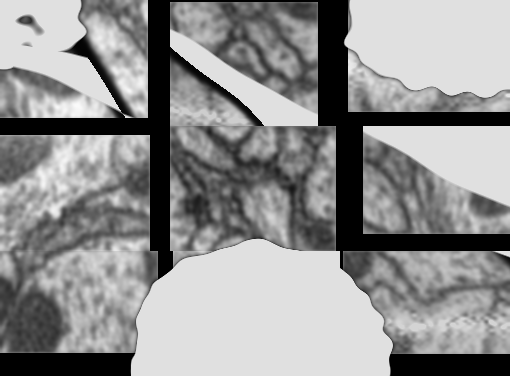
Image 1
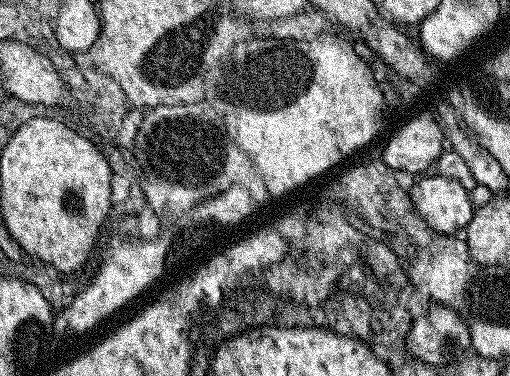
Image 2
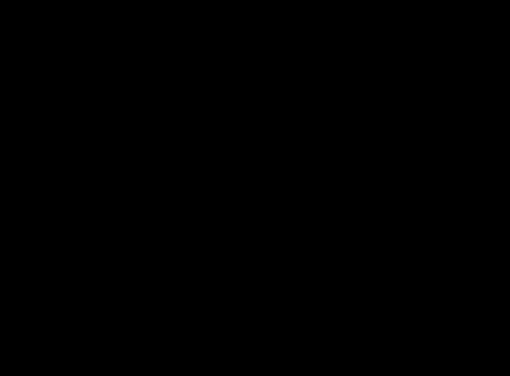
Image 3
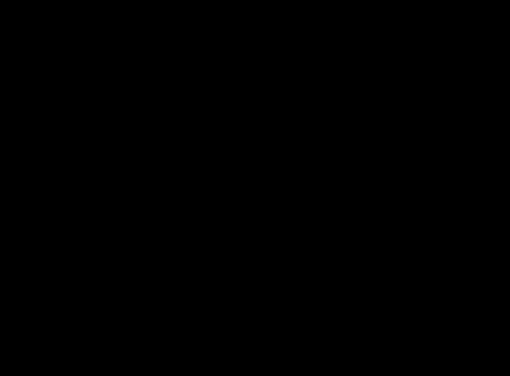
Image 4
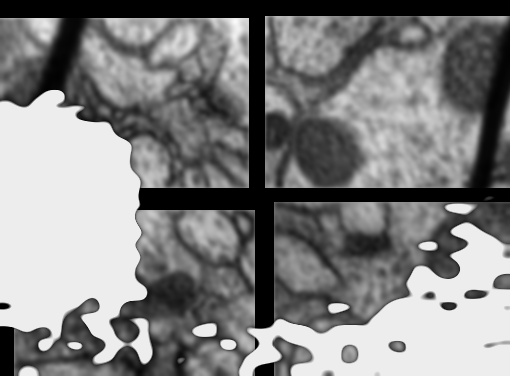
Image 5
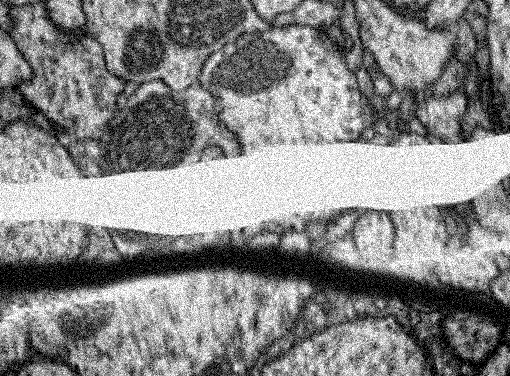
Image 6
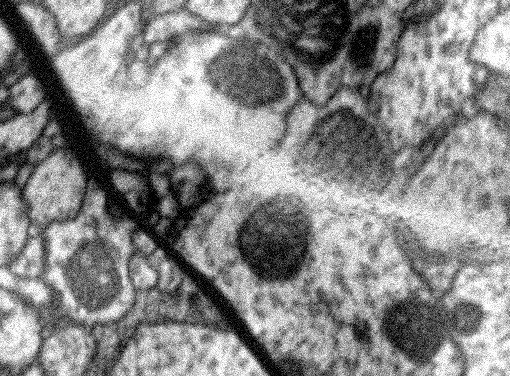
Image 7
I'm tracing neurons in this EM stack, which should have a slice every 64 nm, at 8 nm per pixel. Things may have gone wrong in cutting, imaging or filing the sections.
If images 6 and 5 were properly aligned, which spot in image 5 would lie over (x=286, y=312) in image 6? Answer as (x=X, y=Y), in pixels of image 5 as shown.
(x=506, y=148)

